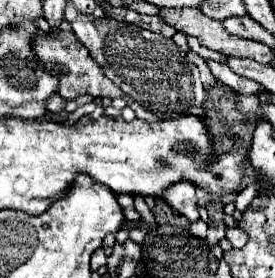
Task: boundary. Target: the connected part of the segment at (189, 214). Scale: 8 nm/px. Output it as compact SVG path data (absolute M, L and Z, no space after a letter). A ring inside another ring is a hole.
M176 182L174 186L168 188L168 192L164 192L164 200L174 208L178 210L180 214L184 214L190 222L196 222L198 220L198 206L196 206L196 196L194 196L196 188L192 182Z

